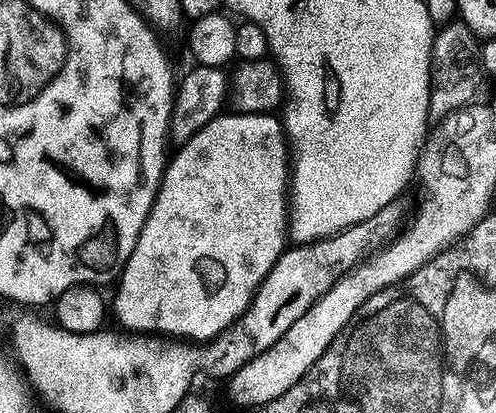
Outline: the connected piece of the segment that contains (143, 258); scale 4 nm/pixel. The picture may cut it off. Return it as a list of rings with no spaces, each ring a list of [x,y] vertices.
[[[225,112],[217,115],[206,127],[202,127],[185,145],[175,150],[176,154],[163,166],[160,189],[148,213],[146,223],[138,235],[138,243],[134,243],[134,251],[130,259],[118,274],[120,286],[116,289],[116,298],[111,298],[110,305],[116,308],[116,317],[123,328],[128,331],[157,331],[164,335],[173,335],[178,339],[191,339],[196,343],[206,343],[213,337],[223,333],[228,326],[238,320],[248,310],[252,296],[262,283],[262,279],[274,267],[286,248],[288,232],[288,207],[290,204],[290,146],[286,140],[284,126],[279,116],[272,113],[237,113]]]

